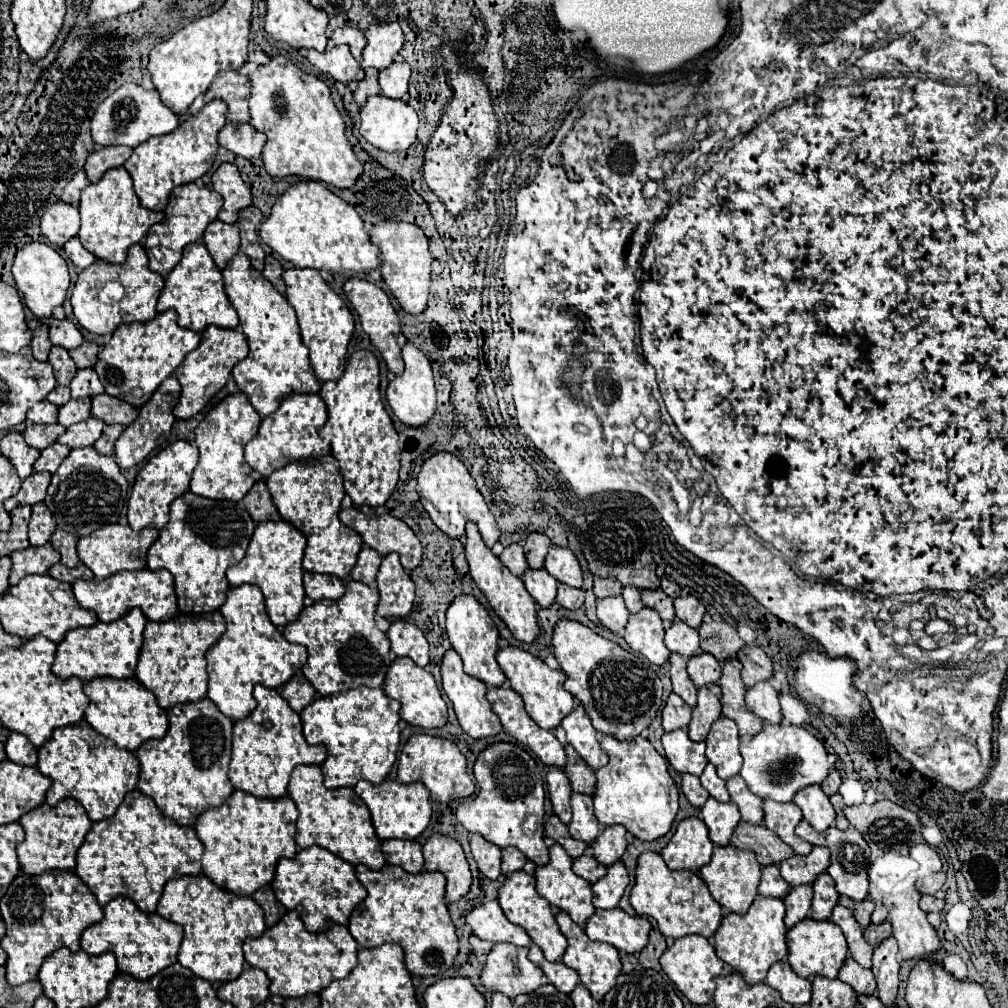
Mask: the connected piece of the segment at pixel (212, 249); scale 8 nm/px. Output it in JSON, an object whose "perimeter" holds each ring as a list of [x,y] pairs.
{"perimeter":[[[220,220],[210,222],[202,238],[204,238],[204,244],[206,244],[210,256],[214,258],[214,262],[220,270],[238,252],[238,246],[240,246],[240,236],[238,236],[236,224],[226,224]]]}

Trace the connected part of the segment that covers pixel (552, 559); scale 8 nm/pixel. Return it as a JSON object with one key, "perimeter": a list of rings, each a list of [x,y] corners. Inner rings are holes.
{"perimeter":[[[552,544],[548,554],[546,554],[544,568],[558,582],[564,582],[564,584],[574,586],[574,588],[582,586],[582,570],[580,570],[580,564],[578,564],[578,560],[570,548],[562,548],[562,546]]]}

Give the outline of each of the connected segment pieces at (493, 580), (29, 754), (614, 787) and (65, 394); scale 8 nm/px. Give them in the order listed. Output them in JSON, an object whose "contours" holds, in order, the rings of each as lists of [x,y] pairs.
{"contours":[[[[468,520],[466,522],[466,560],[470,566],[470,574],[474,578],[474,582],[478,584],[478,588],[482,590],[482,594],[486,596],[488,604],[494,608],[494,612],[504,620],[504,624],[510,628],[510,632],[514,634],[514,638],[522,640],[522,642],[532,642],[540,628],[536,622],[536,608],[534,608],[534,598],[528,594],[528,590],[524,588],[522,578],[514,576],[502,562],[498,556],[492,554],[492,550],[482,542],[478,526]]],[[[12,732],[4,744],[6,748],[6,756],[8,760],[16,762],[16,764],[24,764],[24,766],[36,766],[38,754],[36,754],[36,746],[22,734]]],[[[602,736],[602,748],[610,760],[604,768],[596,770],[596,792],[594,792],[594,814],[606,824],[622,824],[626,830],[640,840],[656,840],[664,836],[678,812],[678,788],[668,772],[666,760],[654,750],[654,746],[642,738],[618,740],[616,736]]],[[[56,386],[50,394],[48,394],[48,400],[56,406],[62,406],[70,400],[70,388],[68,386]]]]}

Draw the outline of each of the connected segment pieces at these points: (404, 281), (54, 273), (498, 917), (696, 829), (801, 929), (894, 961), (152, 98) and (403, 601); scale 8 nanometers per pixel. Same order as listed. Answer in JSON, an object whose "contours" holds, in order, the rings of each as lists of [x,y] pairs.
{"contours":[[[[378,222],[370,232],[372,244],[380,246],[380,272],[398,304],[410,312],[420,314],[426,308],[430,288],[430,252],[428,238],[416,224],[408,222]]],[[[28,242],[24,244],[14,258],[12,264],[12,274],[16,288],[24,294],[24,302],[30,308],[32,314],[40,318],[52,316],[52,308],[60,306],[66,298],[68,286],[70,286],[70,274],[68,274],[68,264],[66,260],[48,244],[44,242]]],[[[492,900],[492,902],[484,902],[476,908],[472,908],[468,914],[466,914],[466,922],[470,924],[472,932],[480,938],[480,940],[488,940],[488,942],[510,942],[510,944],[516,944],[516,946],[528,946],[530,944],[530,938],[526,936],[526,932],[512,924],[498,900]]],[[[684,818],[670,842],[662,850],[662,858],[670,870],[694,870],[698,872],[704,864],[708,864],[712,856],[712,840],[708,836],[706,824],[696,818]]],[[[814,918],[800,920],[796,926],[788,930],[786,944],[788,944],[788,964],[792,966],[794,972],[798,972],[798,976],[804,978],[810,978],[814,974],[836,978],[840,966],[848,956],[844,934],[840,932],[840,926],[834,924],[832,920],[814,920]]],[[[890,936],[874,948],[874,958],[872,958],[872,972],[878,982],[878,996],[888,1006],[892,1006],[896,1000],[898,970],[900,970],[898,944],[896,938]]],[[[124,84],[98,106],[92,118],[92,138],[102,146],[124,144],[136,148],[150,136],[168,134],[178,128],[178,116],[164,106],[166,104],[160,100],[160,94],[156,90],[146,90],[140,84]]],[[[396,552],[382,558],[380,570],[376,574],[376,584],[380,592],[378,614],[384,618],[404,618],[414,604],[414,582],[400,564]]]]}

